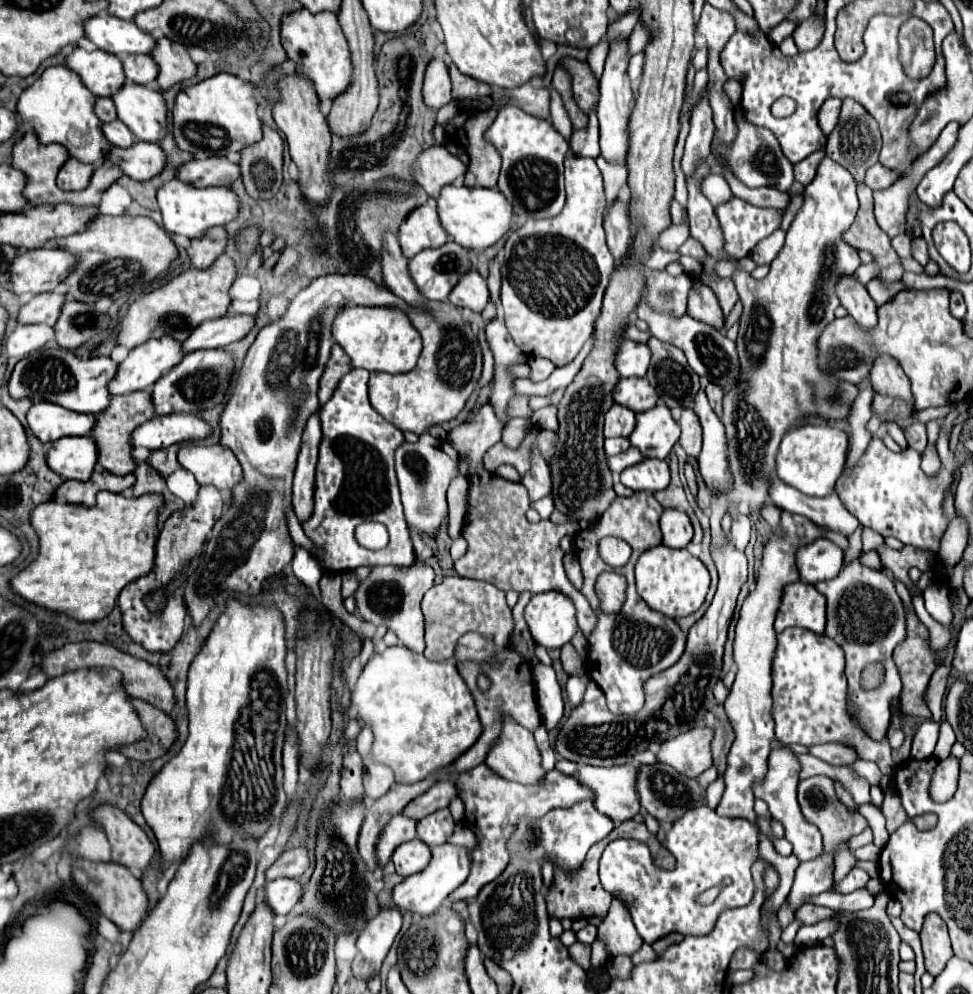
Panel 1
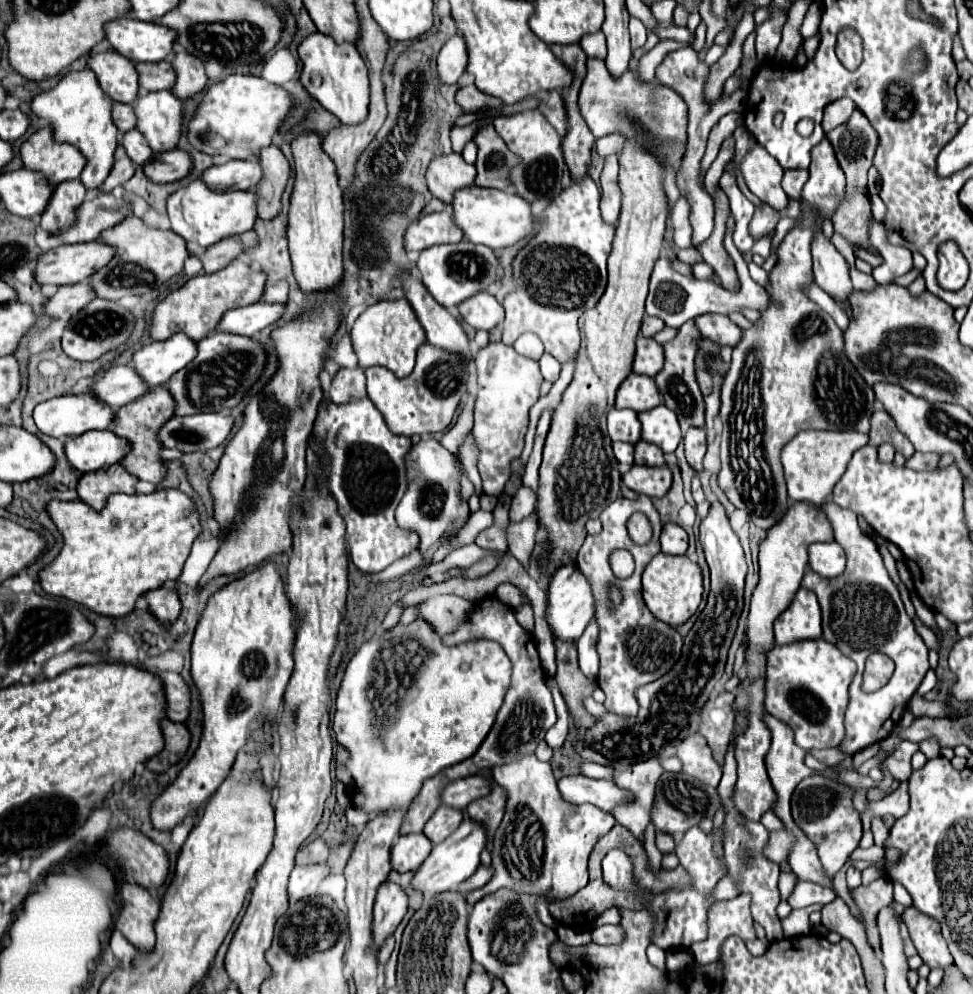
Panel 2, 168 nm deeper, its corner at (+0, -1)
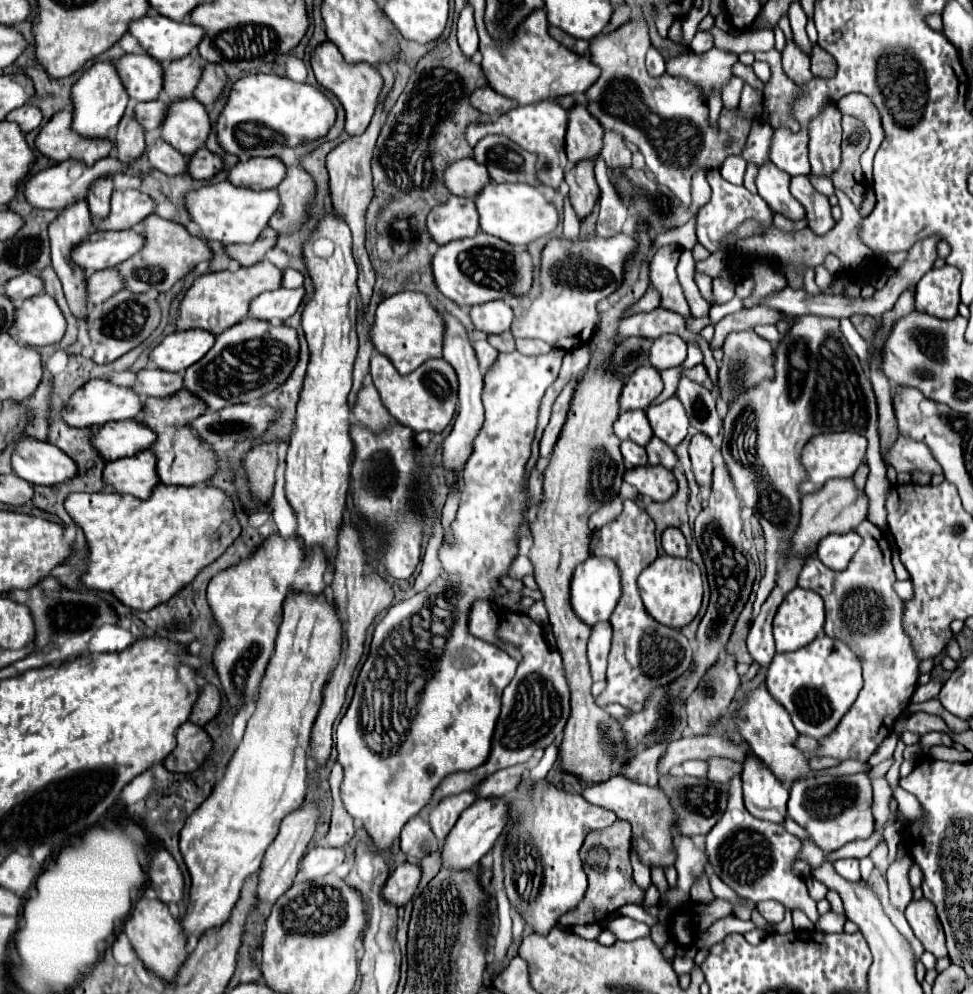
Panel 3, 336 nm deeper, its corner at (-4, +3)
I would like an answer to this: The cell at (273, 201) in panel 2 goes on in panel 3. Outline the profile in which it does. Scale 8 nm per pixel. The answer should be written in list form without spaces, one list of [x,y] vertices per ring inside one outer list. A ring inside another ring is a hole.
[[[288,164],[286,176],[276,190],[280,194],[280,210],[270,218],[270,226],[276,232],[290,234],[306,218],[306,204],[314,196],[314,180],[300,166]]]

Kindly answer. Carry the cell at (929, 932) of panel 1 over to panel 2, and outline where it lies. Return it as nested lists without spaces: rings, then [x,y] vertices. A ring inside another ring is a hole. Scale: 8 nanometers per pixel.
[[[910,906],[902,914],[902,920],[908,926],[910,938],[924,964],[928,964],[930,968],[946,968],[948,964],[952,964],[952,956],[948,952],[946,940],[940,934],[940,924],[936,920],[918,912],[914,906]]]

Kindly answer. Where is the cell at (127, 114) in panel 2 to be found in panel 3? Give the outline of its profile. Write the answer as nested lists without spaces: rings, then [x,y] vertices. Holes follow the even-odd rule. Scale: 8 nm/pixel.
[[[154,100],[154,102],[140,102],[134,106],[134,118],[142,124],[144,130],[154,130],[162,124],[162,118],[166,114],[166,100]]]

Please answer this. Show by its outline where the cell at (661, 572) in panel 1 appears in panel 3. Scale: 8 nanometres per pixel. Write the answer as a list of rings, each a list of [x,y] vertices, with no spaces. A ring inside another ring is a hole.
[[[668,554],[658,556],[638,578],[642,602],[654,620],[660,624],[682,628],[694,620],[702,604],[702,574],[700,568],[688,558],[672,558]]]

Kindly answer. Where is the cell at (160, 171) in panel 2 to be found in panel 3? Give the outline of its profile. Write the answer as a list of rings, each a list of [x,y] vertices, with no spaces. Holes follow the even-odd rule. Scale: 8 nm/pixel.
[[[206,148],[194,152],[194,156],[188,158],[188,174],[196,180],[206,180],[214,176],[220,168],[222,168],[222,160]]]

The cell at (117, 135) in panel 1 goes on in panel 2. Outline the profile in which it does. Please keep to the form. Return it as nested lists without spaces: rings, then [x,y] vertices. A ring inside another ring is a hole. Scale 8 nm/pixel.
[[[130,130],[130,132],[126,132],[126,134],[122,136],[122,144],[124,144],[128,156],[132,158],[132,162],[138,164],[138,166],[148,164],[148,162],[154,160],[154,156],[156,156],[154,150],[150,150],[150,146],[146,144],[144,136],[140,136],[138,130]]]

